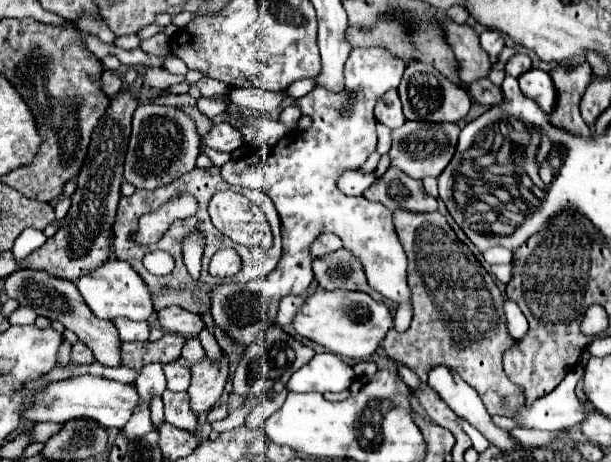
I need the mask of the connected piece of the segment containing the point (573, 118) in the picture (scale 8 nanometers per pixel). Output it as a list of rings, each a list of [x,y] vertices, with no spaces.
[[[583,62],[579,66],[565,68],[565,72],[561,72],[561,70],[563,68],[555,68],[549,72],[555,92],[557,92],[557,106],[555,106],[553,114],[549,114],[549,122],[553,126],[559,126],[561,130],[567,130],[569,134],[579,134],[583,138],[591,138],[593,132],[579,114],[579,102],[583,98],[583,92],[589,86],[589,82],[593,80],[591,66],[587,62]]]

